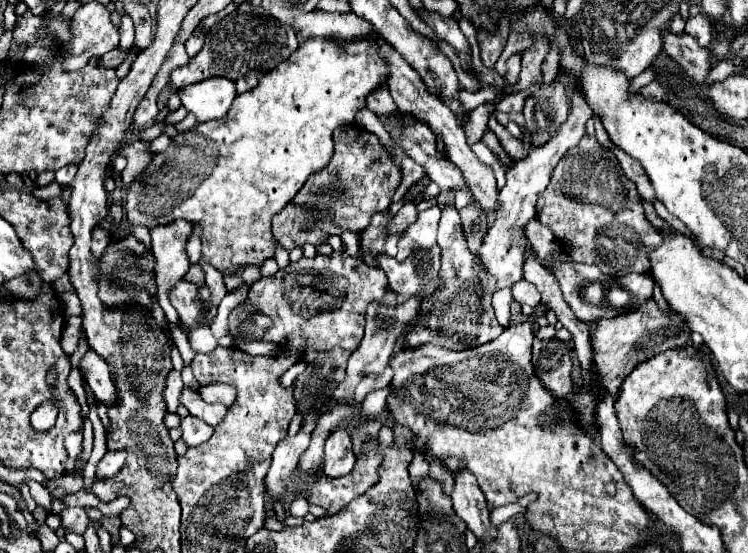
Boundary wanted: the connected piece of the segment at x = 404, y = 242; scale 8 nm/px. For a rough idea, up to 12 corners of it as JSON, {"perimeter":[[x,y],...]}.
{"perimeter":[[441,208],[418,213],[399,240],[395,256],[405,261],[436,243]]}

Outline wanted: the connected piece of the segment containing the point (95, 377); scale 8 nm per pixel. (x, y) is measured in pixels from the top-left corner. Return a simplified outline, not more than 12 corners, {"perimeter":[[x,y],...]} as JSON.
{"perimeter":[[89,350],[79,362],[99,402],[115,402],[109,366]]}

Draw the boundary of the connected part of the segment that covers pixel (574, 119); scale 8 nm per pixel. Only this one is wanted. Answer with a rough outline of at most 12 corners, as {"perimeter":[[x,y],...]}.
{"perimeter":[[575,88],[555,138],[507,170],[501,212],[475,254],[497,280],[523,278],[525,226],[591,106]]}

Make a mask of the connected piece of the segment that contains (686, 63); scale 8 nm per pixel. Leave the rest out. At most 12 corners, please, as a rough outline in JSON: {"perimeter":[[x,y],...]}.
{"perimeter":[[665,28],[663,50],[695,82],[705,84],[711,52],[687,32]]}

